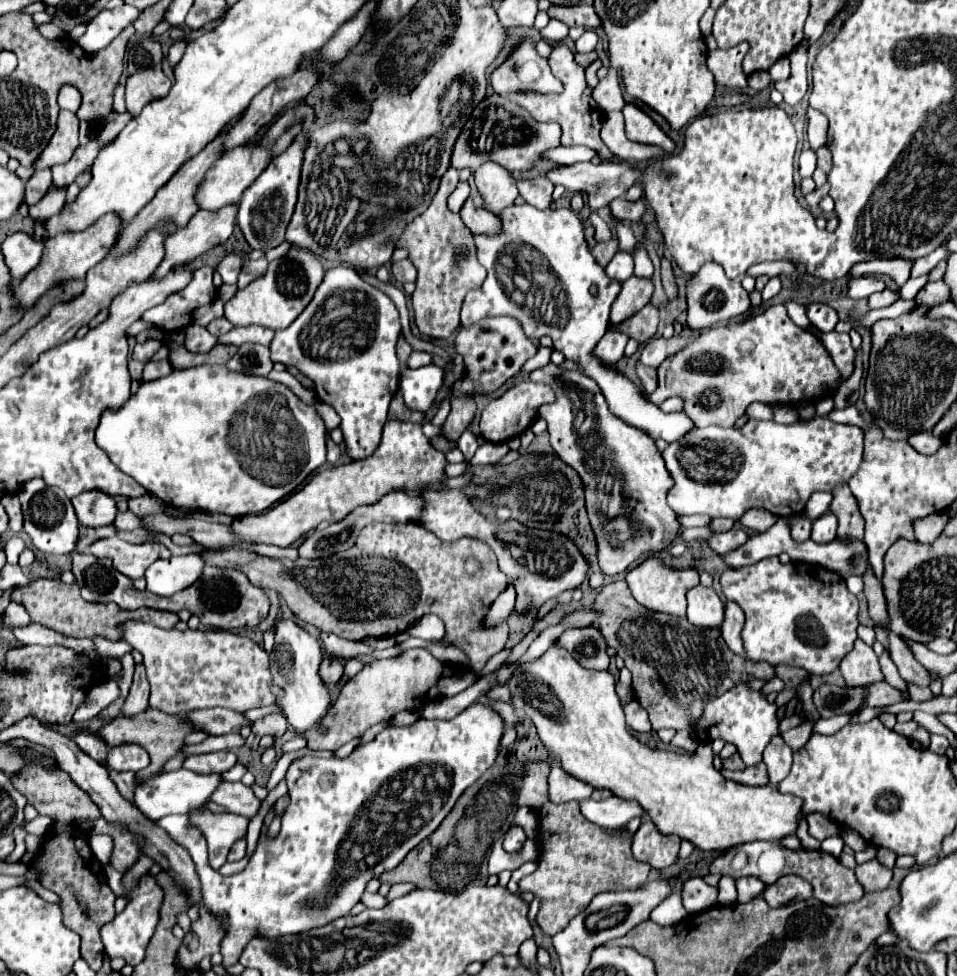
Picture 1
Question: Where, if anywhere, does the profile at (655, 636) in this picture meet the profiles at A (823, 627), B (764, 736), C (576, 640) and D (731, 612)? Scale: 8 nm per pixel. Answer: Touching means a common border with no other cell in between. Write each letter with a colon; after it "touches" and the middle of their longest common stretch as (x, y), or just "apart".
A: touches (759, 661)
B: touches (704, 707)
C: touches (602, 635)
D: touches (728, 646)

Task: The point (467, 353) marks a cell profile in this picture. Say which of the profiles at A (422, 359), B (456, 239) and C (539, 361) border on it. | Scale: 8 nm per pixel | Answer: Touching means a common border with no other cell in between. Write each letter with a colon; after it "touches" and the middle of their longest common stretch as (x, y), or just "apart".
A: apart
B: touches (455, 332)
C: touches (529, 358)

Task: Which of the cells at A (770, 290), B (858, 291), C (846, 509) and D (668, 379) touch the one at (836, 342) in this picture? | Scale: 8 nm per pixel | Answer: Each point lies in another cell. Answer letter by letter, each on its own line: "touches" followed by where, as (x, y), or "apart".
A: apart
B: apart
C: apart
D: touches (830, 357)

